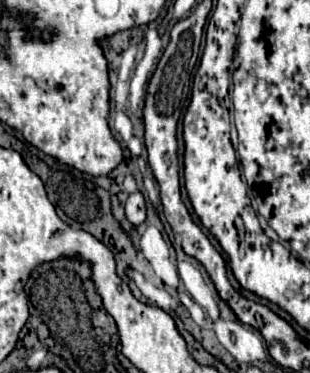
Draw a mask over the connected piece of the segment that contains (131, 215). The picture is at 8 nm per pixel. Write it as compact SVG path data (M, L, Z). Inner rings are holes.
M139 191L131 193L125 203L125 215L135 227L146 220L146 202Z

